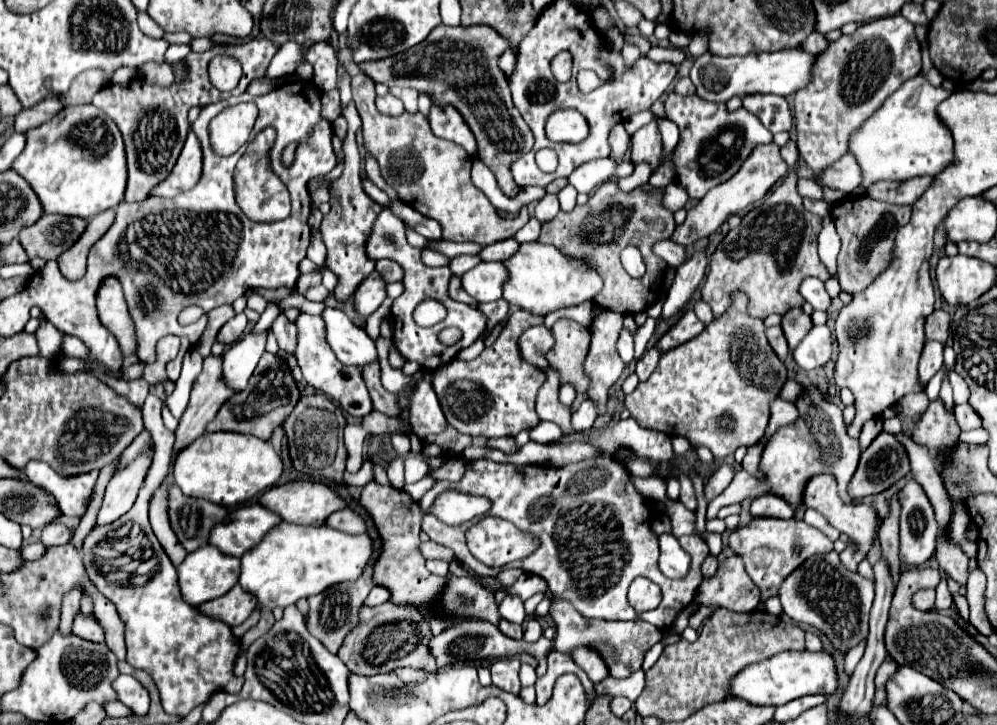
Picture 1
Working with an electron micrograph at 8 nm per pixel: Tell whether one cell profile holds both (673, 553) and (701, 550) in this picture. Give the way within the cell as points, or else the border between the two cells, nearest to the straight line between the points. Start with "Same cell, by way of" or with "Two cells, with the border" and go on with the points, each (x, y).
Two cells, with the border (678, 539), (679, 544), (681, 544), (681, 546), (684, 549), (686, 549), (686, 551), (691, 555), (692, 562), (690, 576)

